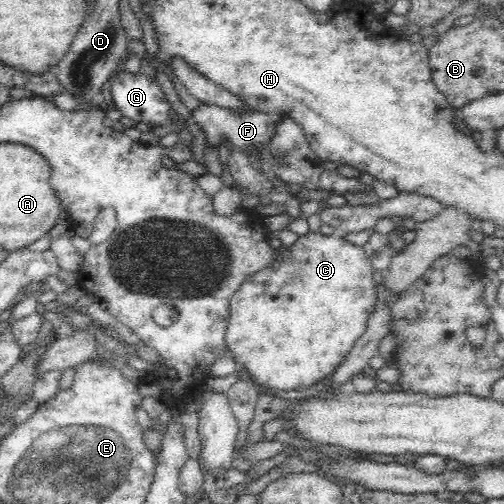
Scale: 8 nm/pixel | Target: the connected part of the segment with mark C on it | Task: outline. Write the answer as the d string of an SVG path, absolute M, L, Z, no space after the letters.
M320 230L308 231L305 235L299 236L296 242L293 242L287 249L280 253L276 260L272 261L270 266L258 270L251 274L246 282L240 285L240 288L232 295L230 302L230 317L228 327L225 334L227 346L234 354L234 360L239 366L247 369L252 378L258 380L262 384L267 384L272 389L280 390L303 390L325 377L328 377L343 362L350 350L356 345L360 336L364 334L370 320L370 314L374 312L377 304L376 283L372 281L373 266L366 256L363 247L354 245L344 238L344 233L335 233L325 235Z

